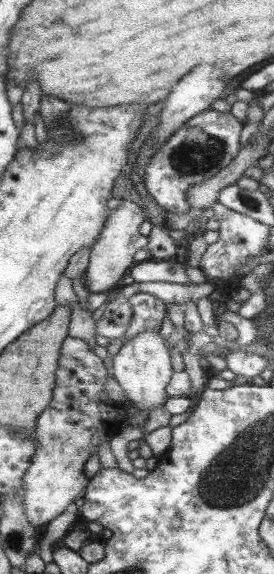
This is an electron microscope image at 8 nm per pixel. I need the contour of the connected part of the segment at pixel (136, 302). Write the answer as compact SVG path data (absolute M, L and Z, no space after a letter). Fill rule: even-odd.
M134 294L129 300L133 310L131 329L125 337L118 341L111 340L108 344L109 352L111 352L110 356L113 358L119 354L122 345L131 338L137 338L137 334L159 332L163 320L168 317L169 305L151 294Z

